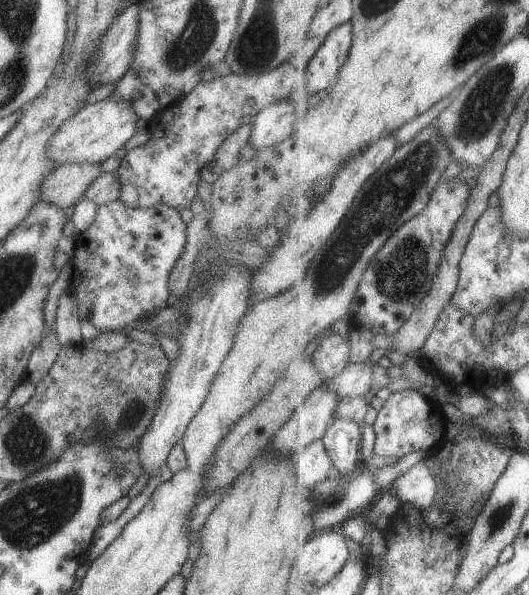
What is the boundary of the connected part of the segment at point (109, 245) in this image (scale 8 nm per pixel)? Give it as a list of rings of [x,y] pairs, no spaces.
[[[119,200],[98,205],[95,219],[91,221],[91,225],[89,225],[84,232],[74,235],[74,253],[70,258],[72,272],[69,278],[69,287],[72,290],[73,296],[75,296],[74,313],[76,313],[78,319],[81,321],[89,321],[89,323],[92,323],[102,332],[124,332],[140,320],[145,320],[147,317],[151,317],[155,309],[163,308],[163,305],[171,300],[171,295],[168,292],[169,289],[167,289],[167,277],[169,277],[169,271],[173,269],[175,261],[177,261],[177,259],[179,259],[179,255],[183,253],[186,227],[185,223],[181,221],[179,213],[177,213],[173,207],[167,207],[167,205],[163,205],[163,203],[157,203],[157,205],[146,207],[145,209],[127,207],[125,203],[121,203]]]

